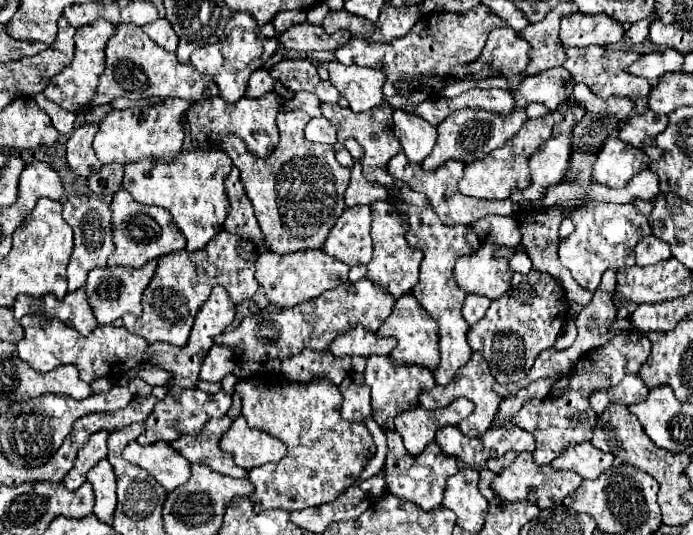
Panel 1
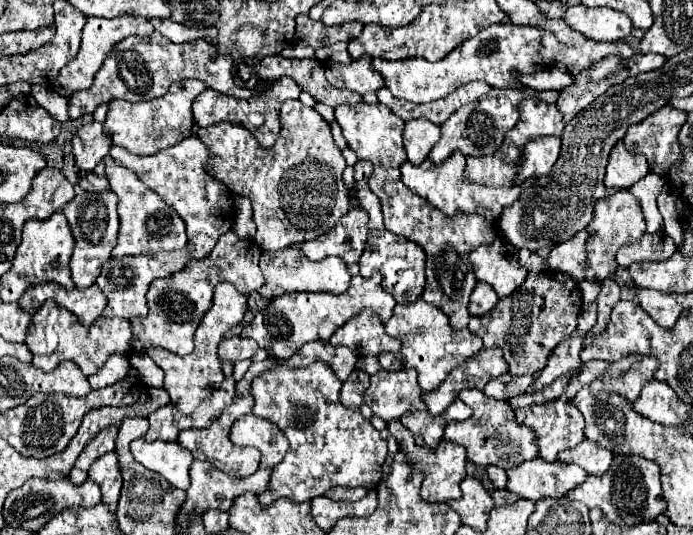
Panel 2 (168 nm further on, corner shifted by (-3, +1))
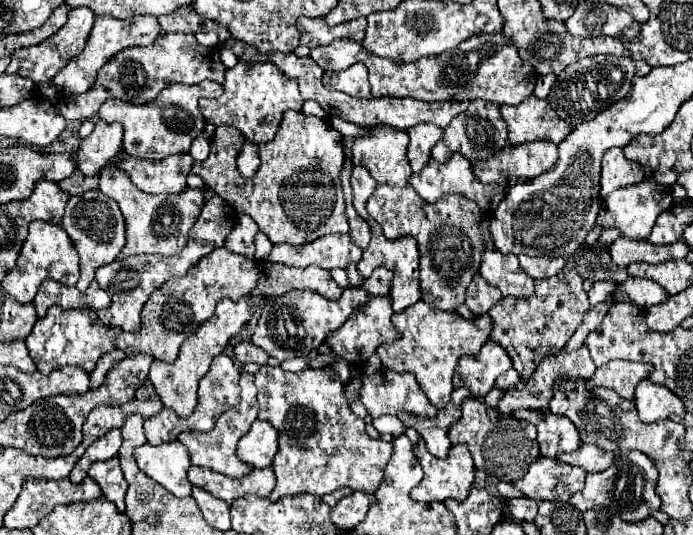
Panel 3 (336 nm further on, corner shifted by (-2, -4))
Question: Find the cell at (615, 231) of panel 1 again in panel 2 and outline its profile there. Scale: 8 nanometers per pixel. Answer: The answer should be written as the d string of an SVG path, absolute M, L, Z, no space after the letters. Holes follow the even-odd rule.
M621 190L613 196L599 200L595 204L595 218L587 226L587 232L589 232L589 240L587 240L589 260L587 260L587 268L585 268L585 278L591 282L603 282L619 268L615 262L617 250L623 244L637 242L645 234L645 216L643 216L643 210L641 210L637 198L631 192Z

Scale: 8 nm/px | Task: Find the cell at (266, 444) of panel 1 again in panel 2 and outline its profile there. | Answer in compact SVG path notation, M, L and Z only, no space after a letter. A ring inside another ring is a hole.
M245 414L231 428L231 442L237 446L253 446L261 452L261 466L275 466L287 454L285 434L269 420Z

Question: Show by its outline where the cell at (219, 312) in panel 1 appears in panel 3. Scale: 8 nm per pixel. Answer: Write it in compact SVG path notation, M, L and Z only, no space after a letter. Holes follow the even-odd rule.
M250 295L242 297L238 303L232 299L222 299L216 305L216 313L206 323L202 323L202 327L198 327L198 331L194 335L190 335L190 339L186 339L186 343L182 343L180 355L172 365L154 359L154 363L150 365L148 379L152 381L164 407L174 409L180 417L194 413L194 407L198 405L198 383L200 383L202 375L206 375L206 371L210 369L212 359L222 353L228 339L240 333L242 325L252 317L254 309L256 309L256 301L252 301Z

